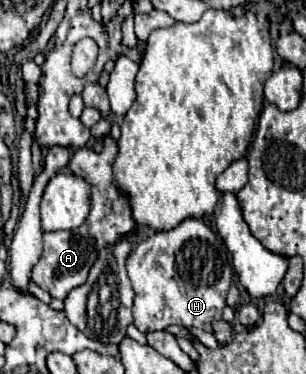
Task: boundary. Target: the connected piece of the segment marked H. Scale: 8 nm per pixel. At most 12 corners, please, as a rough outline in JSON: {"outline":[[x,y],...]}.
{"outline":[[202,219],[150,235],[126,269],[142,333],[212,333],[232,269]]}

